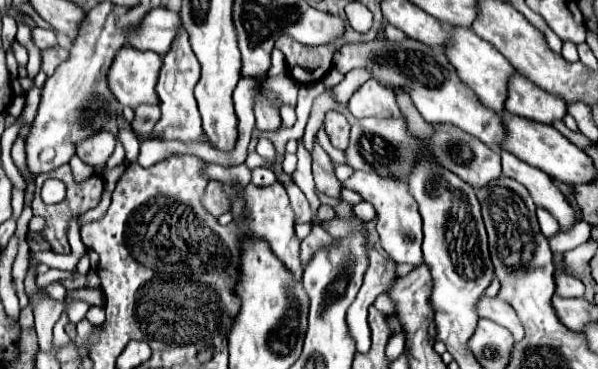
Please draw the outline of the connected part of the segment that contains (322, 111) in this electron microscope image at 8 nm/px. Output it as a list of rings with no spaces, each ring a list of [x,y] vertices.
[[[325,91],[313,103],[311,115],[303,135],[303,145],[309,153],[313,151],[315,133],[323,125],[329,109],[341,111],[351,123],[351,143],[349,143],[349,149],[347,149],[347,165],[351,165],[355,169],[373,171],[381,177],[391,177],[391,179],[409,179],[411,171],[415,169],[415,163],[421,161],[421,159],[429,159],[429,161],[443,165],[445,169],[449,169],[451,173],[455,173],[457,177],[461,177],[465,183],[469,183],[475,189],[487,185],[489,181],[495,181],[501,175],[499,153],[495,149],[487,147],[477,137],[471,137],[463,129],[457,129],[455,125],[435,123],[435,125],[431,125],[433,135],[429,139],[419,139],[419,137],[411,135],[405,117],[397,117],[397,119],[393,119],[393,117],[391,119],[377,119],[377,117],[353,119],[351,113],[347,113],[347,109],[343,105],[337,105],[333,101],[331,91]]]

